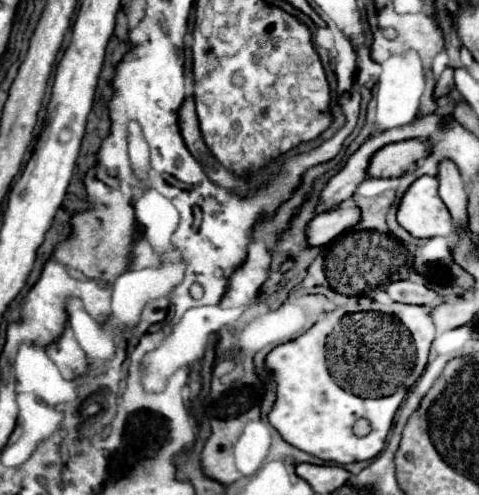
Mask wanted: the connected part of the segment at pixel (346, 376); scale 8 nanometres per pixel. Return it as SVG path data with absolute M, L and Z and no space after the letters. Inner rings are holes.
M367 297L353 301L353 305L357 305L357 309L373 311L349 313L351 305L337 307L333 315L315 323L307 333L275 347L267 355L267 367L273 371L277 383L277 401L269 413L271 425L287 443L295 445L297 449L339 465L367 461L381 453L397 407L425 369L435 335L435 325L421 305L379 303ZM361 417L371 423L371 433L367 437L353 435L353 423Z

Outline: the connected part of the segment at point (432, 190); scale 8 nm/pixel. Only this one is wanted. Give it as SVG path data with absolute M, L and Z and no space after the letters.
M419 177L401 199L397 221L413 237L429 239L455 231L451 213L439 199L437 187L439 181L435 177Z

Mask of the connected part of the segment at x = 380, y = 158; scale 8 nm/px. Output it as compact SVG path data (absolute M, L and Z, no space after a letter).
M409 139L385 145L369 163L369 177L399 177L409 171L419 159L431 155L431 145L421 139Z

